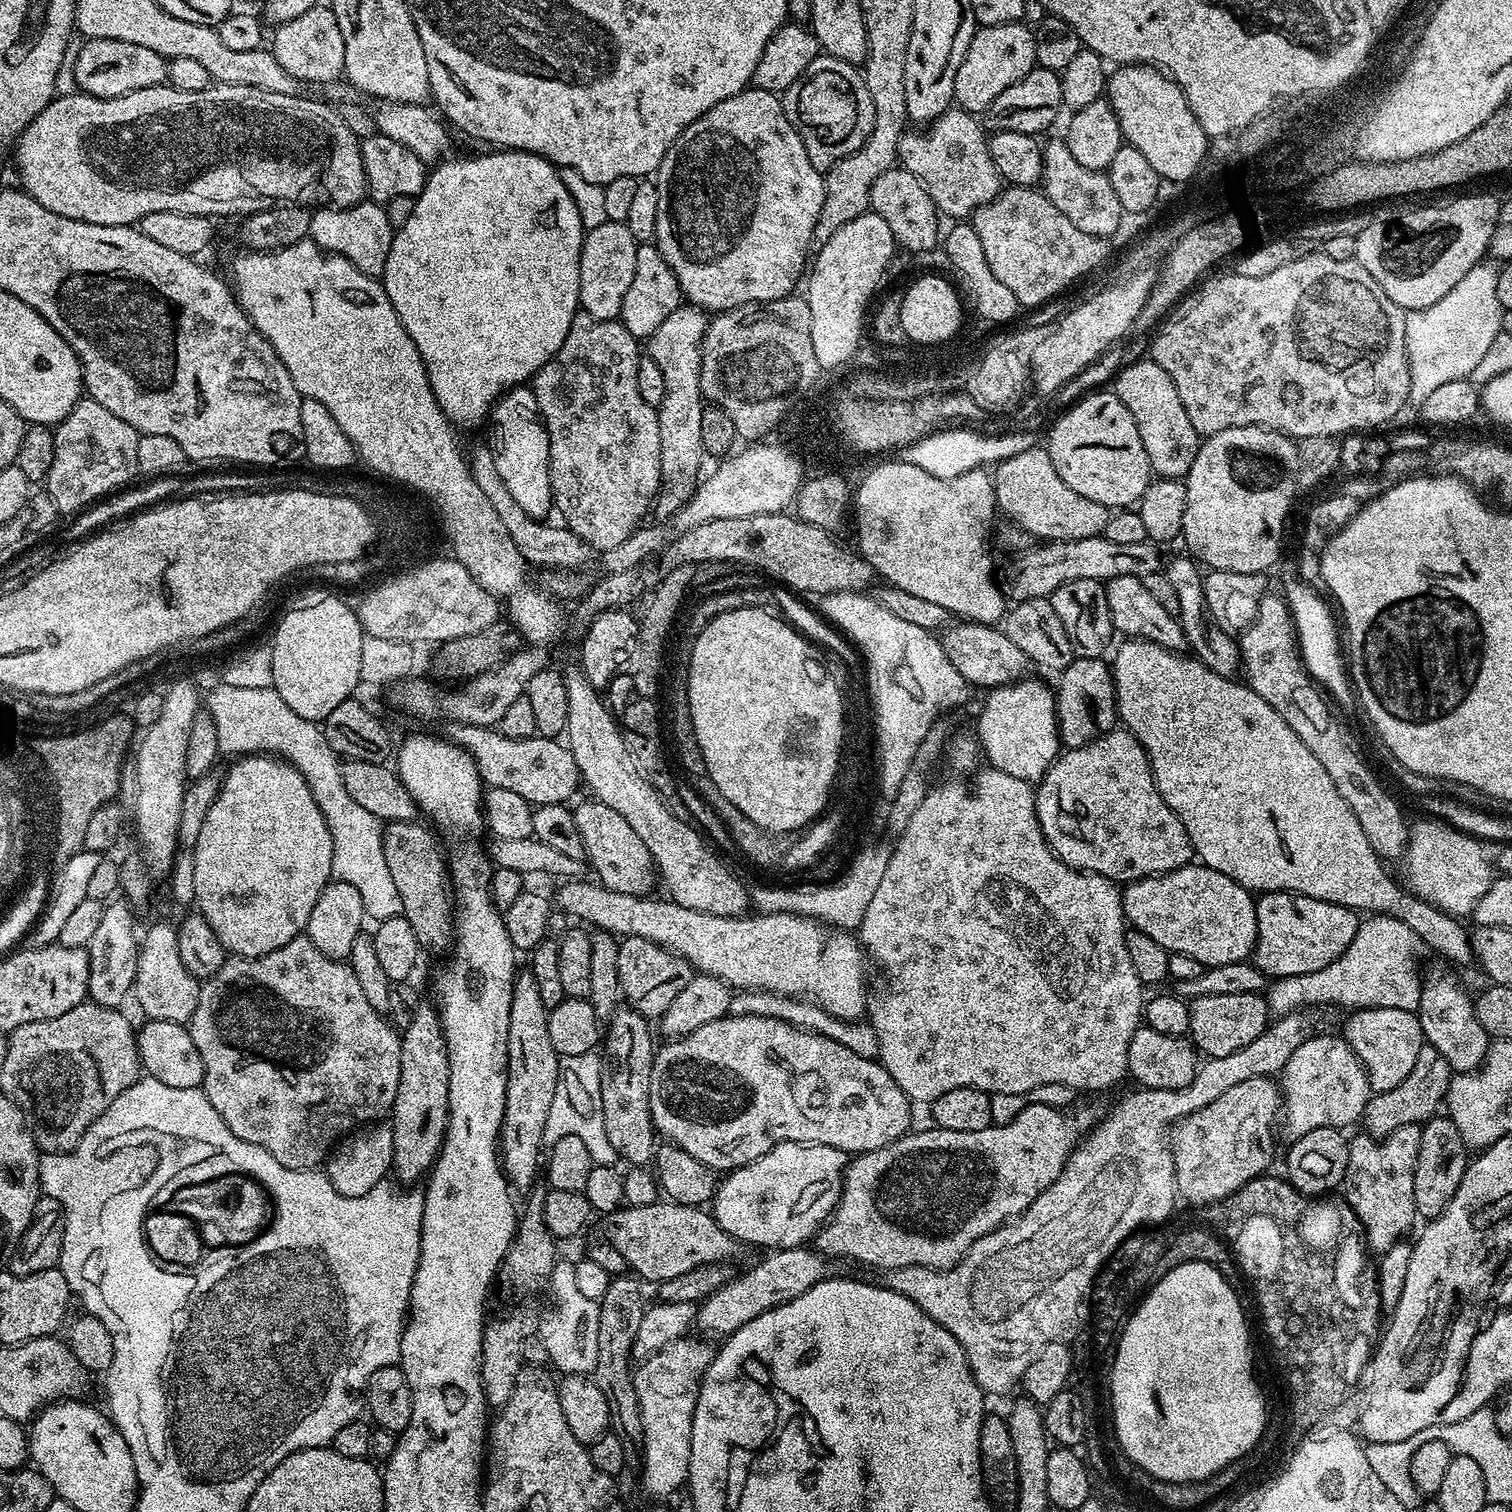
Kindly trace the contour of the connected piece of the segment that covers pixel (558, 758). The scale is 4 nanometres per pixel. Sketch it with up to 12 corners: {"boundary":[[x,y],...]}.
{"boundary":[[443,725],[488,788],[568,804],[582,777],[567,743]]}

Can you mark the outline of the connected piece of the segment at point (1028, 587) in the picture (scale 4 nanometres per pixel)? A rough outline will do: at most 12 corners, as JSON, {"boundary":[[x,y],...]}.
{"boundary":[[1103,534],[1040,542],[1011,557],[1013,601],[1075,579],[1159,572],[1157,545]]}

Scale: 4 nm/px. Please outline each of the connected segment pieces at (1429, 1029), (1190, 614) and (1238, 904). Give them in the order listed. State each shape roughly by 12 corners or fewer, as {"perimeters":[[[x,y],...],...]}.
{"perimeters":[[[1452,976],[1420,989],[1427,1043],[1453,1073],[1474,1072],[1490,1032]],[[1191,555],[1167,561],[1180,625],[1195,659],[1219,676],[1241,671],[1240,646],[1208,614]],[[1193,862],[1123,889],[1124,919],[1205,969],[1253,955],[1253,893]]]}

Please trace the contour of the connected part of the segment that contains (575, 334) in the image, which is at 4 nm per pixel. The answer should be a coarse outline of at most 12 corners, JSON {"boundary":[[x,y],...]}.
{"boundary":[[583,310],[530,381],[555,511],[603,554],[660,490],[642,348]]}

